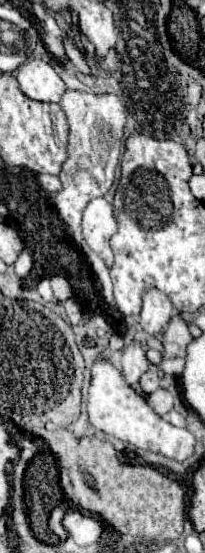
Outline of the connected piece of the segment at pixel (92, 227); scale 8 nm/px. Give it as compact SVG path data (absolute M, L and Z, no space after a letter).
M94 198L82 218L82 234L88 246L100 254L100 258L112 266L112 248L110 248L110 238L118 230L116 218L112 204L104 198Z

